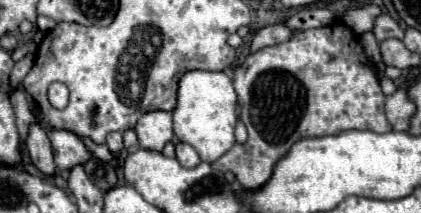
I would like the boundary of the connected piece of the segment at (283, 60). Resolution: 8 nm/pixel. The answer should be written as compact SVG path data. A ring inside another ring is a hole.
M342 23L330 27L296 31L286 43L264 47L250 53L242 67L234 69L234 89L242 105L242 121L248 129L248 141L236 145L234 155L224 153L212 163L214 169L226 173L232 171L244 189L258 189L272 175L272 167L286 151L302 137L324 137L336 135L348 129L370 129L376 133L388 133L392 127L384 115L384 93L372 69L372 63L360 49L360 43L352 29Z

